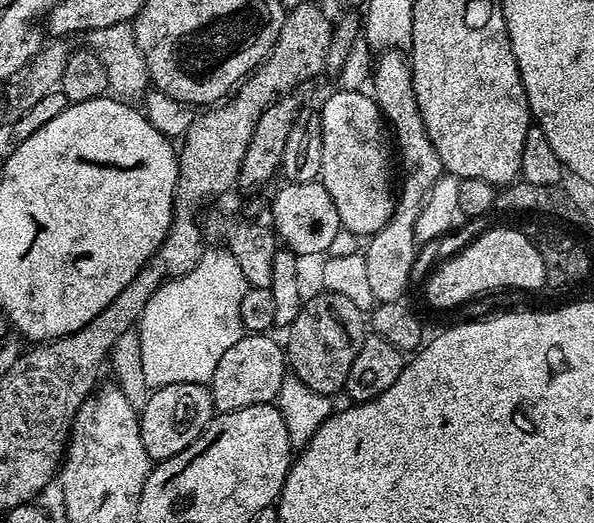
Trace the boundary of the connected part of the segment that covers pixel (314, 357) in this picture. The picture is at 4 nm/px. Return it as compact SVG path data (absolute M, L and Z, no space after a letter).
M323 291L303 303L300 314L296 314L296 322L292 322L285 333L284 351L289 371L308 390L316 390L316 394L333 397L334 392L341 393L346 387L348 370L352 370L352 362L356 362L356 354L360 354L360 346L366 341L368 335L368 316L353 304L349 298L341 294L332 294Z

